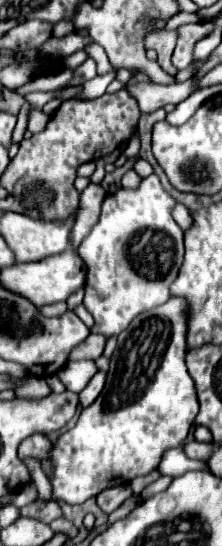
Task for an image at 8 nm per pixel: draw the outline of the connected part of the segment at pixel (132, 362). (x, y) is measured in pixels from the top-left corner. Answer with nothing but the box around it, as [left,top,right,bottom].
[50,298,198,504]

